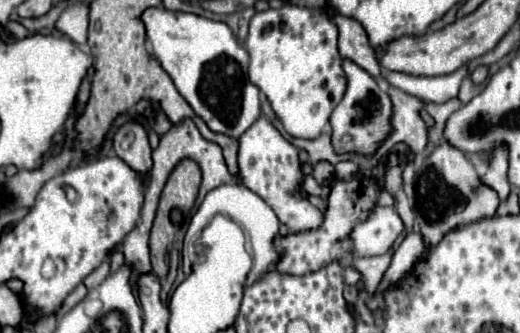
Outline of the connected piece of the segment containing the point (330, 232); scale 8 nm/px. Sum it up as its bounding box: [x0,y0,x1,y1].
[276,176,378,274]

